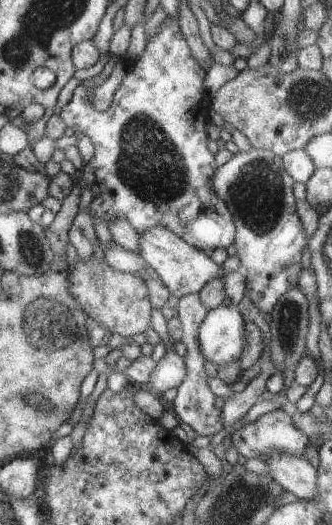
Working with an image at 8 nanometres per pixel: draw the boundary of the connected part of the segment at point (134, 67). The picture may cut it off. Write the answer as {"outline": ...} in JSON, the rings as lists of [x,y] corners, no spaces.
{"outline":[[[166,17],[158,31],[146,39],[146,47],[138,59],[127,62],[125,70],[124,78],[114,91],[106,111],[96,111],[86,95],[86,88],[77,86],[59,114],[62,121],[73,126],[74,133],[88,137],[94,149],[94,155],[85,165],[92,167],[100,191],[97,196],[92,196],[89,218],[94,215],[106,225],[112,219],[124,219],[138,234],[150,227],[162,227],[172,231],[187,245],[208,254],[214,249],[225,249],[233,243],[235,226],[226,205],[210,186],[217,166],[214,156],[207,149],[209,138],[205,126],[211,99],[202,85],[207,71],[192,57],[176,19]]]}

